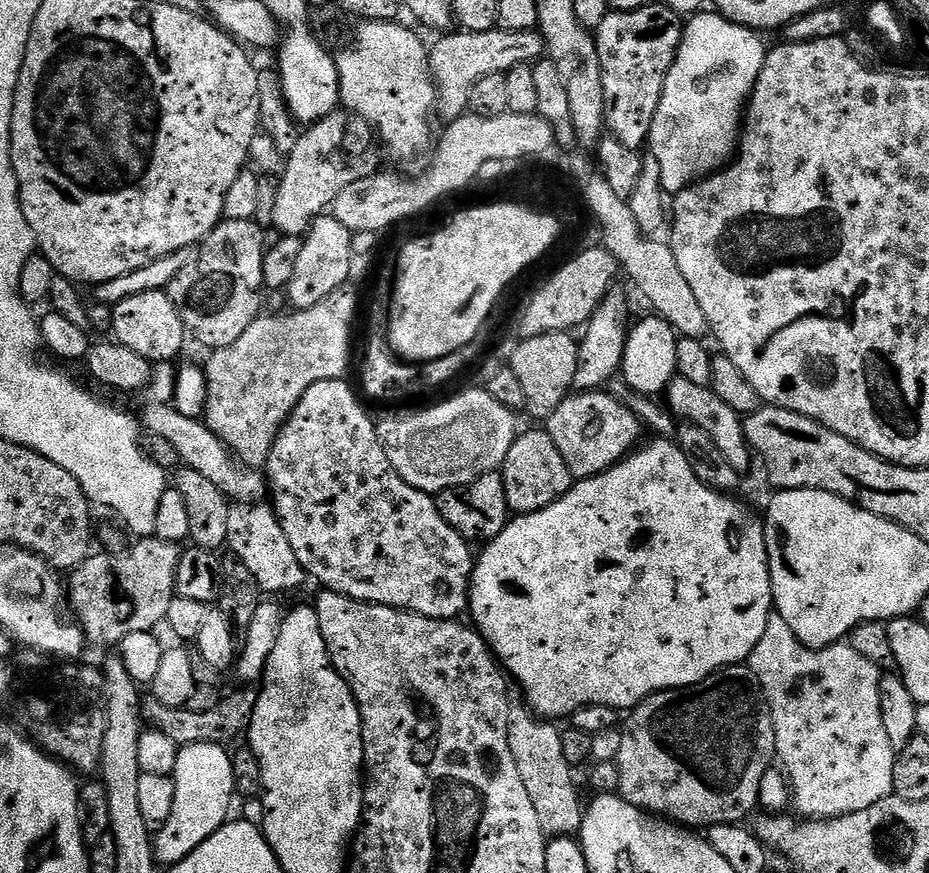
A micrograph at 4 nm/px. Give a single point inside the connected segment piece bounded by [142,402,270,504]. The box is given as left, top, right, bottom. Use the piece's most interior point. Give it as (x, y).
(199, 448)

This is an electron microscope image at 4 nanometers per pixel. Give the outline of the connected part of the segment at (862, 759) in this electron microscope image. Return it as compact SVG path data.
M773 610L766 622L766 634L762 634L758 646L754 646L754 650L748 655L746 664L756 683L760 685L760 691L764 693L764 701L767 702L772 715L776 755L779 763L784 763L783 771L786 773L786 779L790 785L790 796L794 801L794 808L796 804L797 810L801 812L799 814L801 817L813 820L832 820L835 816L845 816L854 814L858 810L866 810L866 806L874 806L874 802L892 795L897 749L890 746L890 737L882 726L882 706L878 702L878 686L882 673L874 666L874 662L862 658L862 654L858 654L858 650L854 650L847 642L831 644L828 648L807 648L805 644L798 642L798 638L790 630L790 626L786 626L786 620Z

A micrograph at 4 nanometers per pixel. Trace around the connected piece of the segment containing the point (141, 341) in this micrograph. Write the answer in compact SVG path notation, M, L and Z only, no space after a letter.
M167 291L134 294L134 298L122 298L122 302L112 305L112 331L115 343L142 354L153 366L173 363L176 355L184 348L184 339L190 333L178 314L178 306L168 297Z

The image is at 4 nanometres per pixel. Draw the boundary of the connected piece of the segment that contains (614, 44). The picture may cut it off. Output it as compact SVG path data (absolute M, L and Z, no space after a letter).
M654 2L642 10L629 12L609 11L606 18L594 30L598 46L598 62L602 62L602 90L604 91L604 126L607 135L613 140L622 142L622 146L640 150L648 143L650 126L666 86L666 74L676 57L678 46L684 37L685 21L680 13L670 10L662 2Z

